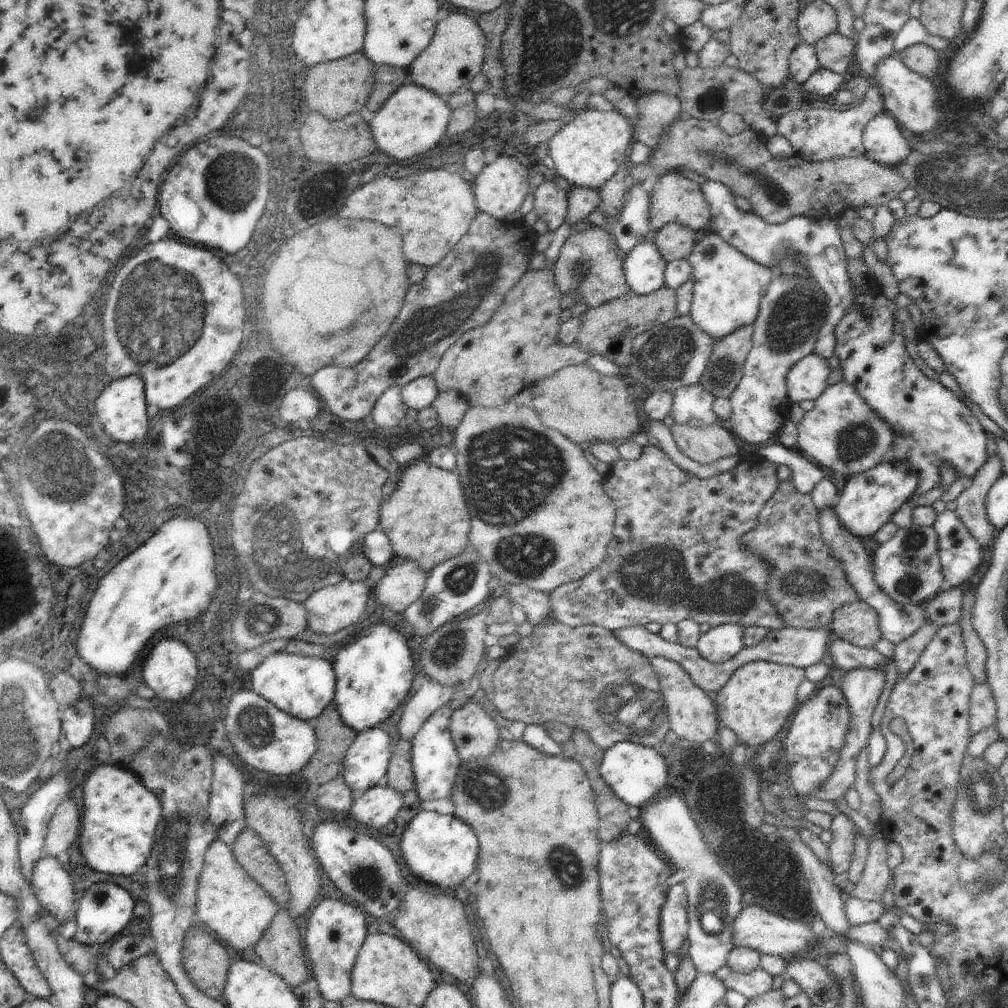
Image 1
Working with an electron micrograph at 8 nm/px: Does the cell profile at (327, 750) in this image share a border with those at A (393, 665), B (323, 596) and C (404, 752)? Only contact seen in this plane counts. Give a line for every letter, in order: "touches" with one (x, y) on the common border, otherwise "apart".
A: touches (342, 719)
B: apart
C: apart

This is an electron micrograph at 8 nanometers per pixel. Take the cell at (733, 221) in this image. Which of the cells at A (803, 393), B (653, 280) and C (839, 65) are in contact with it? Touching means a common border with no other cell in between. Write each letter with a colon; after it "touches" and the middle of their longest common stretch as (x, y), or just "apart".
A: touches (819, 355)
B: apart
C: apart

